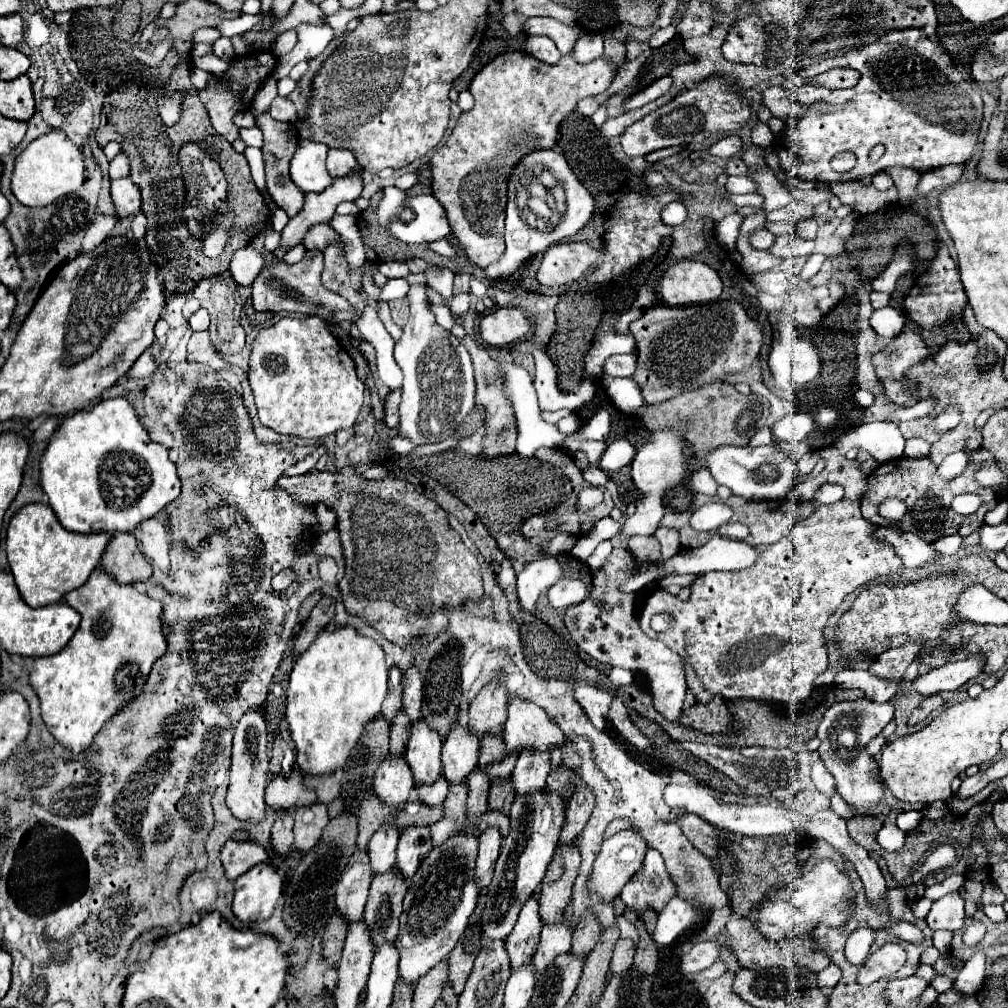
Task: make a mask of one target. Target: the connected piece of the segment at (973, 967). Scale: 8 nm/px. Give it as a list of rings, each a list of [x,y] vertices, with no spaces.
[[[969,959],[955,979],[953,987],[961,993],[977,993],[977,989],[983,985],[985,979],[985,961],[983,959]]]

